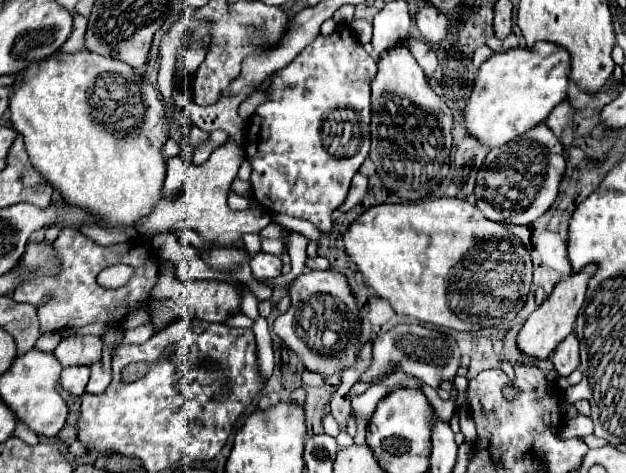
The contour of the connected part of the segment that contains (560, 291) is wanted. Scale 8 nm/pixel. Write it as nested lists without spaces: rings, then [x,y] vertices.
[[[593,265],[585,267],[581,273],[571,273],[567,281],[557,283],[557,287],[553,289],[553,293],[549,295],[549,299],[545,299],[541,303],[541,307],[529,315],[529,319],[525,321],[525,325],[521,327],[521,331],[517,333],[517,349],[531,357],[531,359],[545,359],[553,353],[553,349],[573,331],[573,323],[577,317],[577,311],[583,305],[585,299],[585,289],[587,289],[587,281],[591,277],[591,273],[595,271]]]

